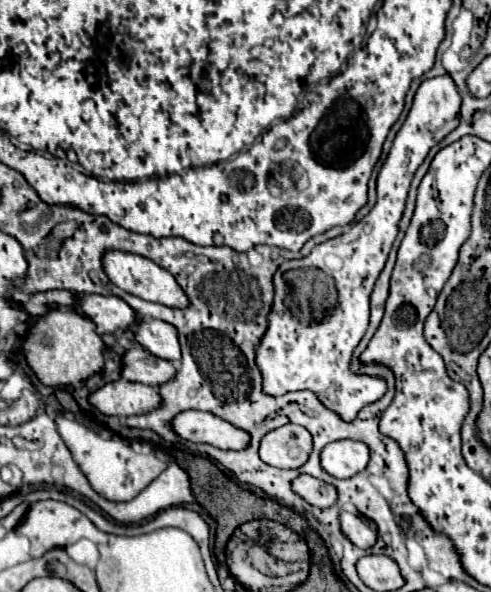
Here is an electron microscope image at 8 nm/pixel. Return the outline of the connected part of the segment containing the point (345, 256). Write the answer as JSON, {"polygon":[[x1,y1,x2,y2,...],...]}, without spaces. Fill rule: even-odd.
{"polygon":[[448,74,424,80,414,96,414,104,406,122,394,138,388,160,378,174,376,206,368,216,354,224,350,232,314,246,310,256,300,260,300,268,320,268,334,278,338,300,330,314,314,324,296,320,284,304,288,284,274,282,276,296,268,316,268,332,256,350,256,364,264,376,264,392,280,396,294,390,312,390,326,408,338,412,344,420,354,420,362,406,384,396,386,382,378,376,354,374,350,368,350,358,368,328,370,294,398,234,398,222,404,212,404,202,414,172,424,162,428,150,460,124,460,106,462,98]]}

